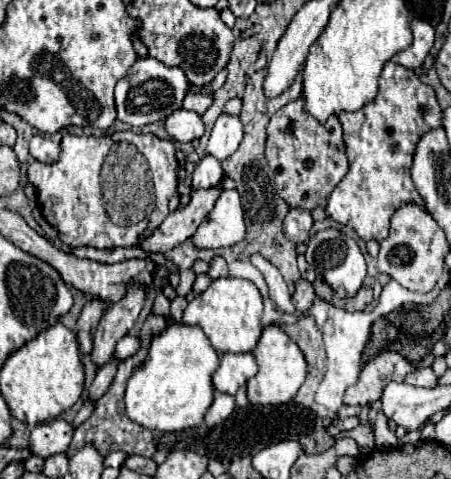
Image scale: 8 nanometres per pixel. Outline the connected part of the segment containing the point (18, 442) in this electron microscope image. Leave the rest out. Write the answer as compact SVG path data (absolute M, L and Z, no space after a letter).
M12 418L11 427L12 435L2 446L10 448L19 448L27 446L32 426L23 423L16 418Z

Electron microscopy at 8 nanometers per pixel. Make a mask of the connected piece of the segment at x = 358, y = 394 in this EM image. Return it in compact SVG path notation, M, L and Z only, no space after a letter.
M381 352L375 360L367 362L361 370L359 382L345 392L345 404L371 404L377 402L383 386L391 380L403 382L405 376L413 372L413 366L399 352Z

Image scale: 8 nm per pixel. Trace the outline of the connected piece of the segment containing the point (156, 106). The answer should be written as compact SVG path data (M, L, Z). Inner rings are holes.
M139 58L115 86L117 118L135 128L141 128L157 120L165 120L171 112L181 108L187 88L189 88L189 80L185 72L181 72L181 68L165 66L157 58Z

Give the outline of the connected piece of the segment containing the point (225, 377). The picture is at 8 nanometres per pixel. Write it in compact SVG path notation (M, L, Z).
M251 352L247 354L223 354L221 366L213 376L213 384L219 392L235 394L251 376L257 374L257 364Z

